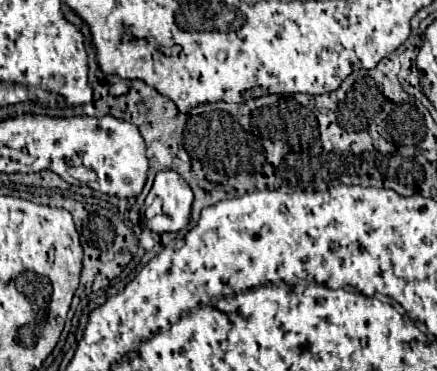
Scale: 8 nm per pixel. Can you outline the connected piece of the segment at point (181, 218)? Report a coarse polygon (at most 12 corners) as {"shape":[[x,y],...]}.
{"shape":[[176,170],[158,172],[152,192],[162,216],[154,232],[176,232],[190,222],[192,188]]}

